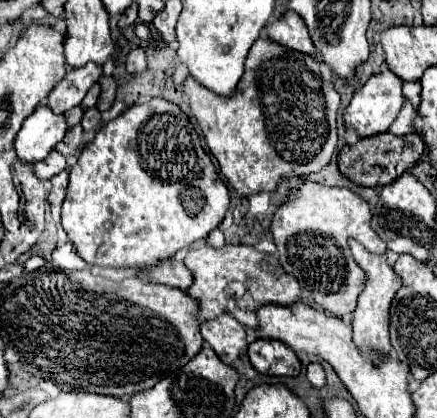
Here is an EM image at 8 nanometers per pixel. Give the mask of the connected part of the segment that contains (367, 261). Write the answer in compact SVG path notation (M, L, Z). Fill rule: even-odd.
M350 241L350 249L352 255L356 259L356 263L366 271L368 281L366 287L362 291L362 295L358 297L358 307L354 311L354 321L352 321L352 331L354 331L354 343L360 349L360 353L372 363L372 365L380 365L382 357L388 357L392 351L390 345L390 335L388 335L388 323L390 323L390 303L396 295L396 291L400 289L398 275L394 273L394 269L386 263L386 255L374 255L370 253L364 245Z

